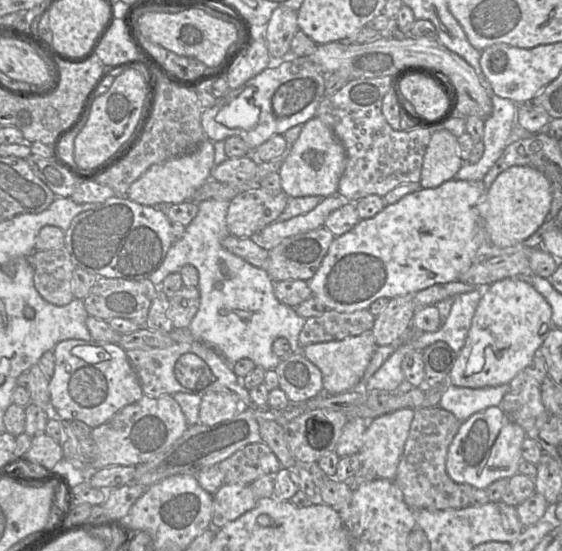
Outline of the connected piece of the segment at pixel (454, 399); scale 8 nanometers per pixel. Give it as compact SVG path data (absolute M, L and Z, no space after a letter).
M508 384L485 388L468 388L450 385L439 402L439 407L450 411L464 422L470 416L492 406L500 406L509 392Z

